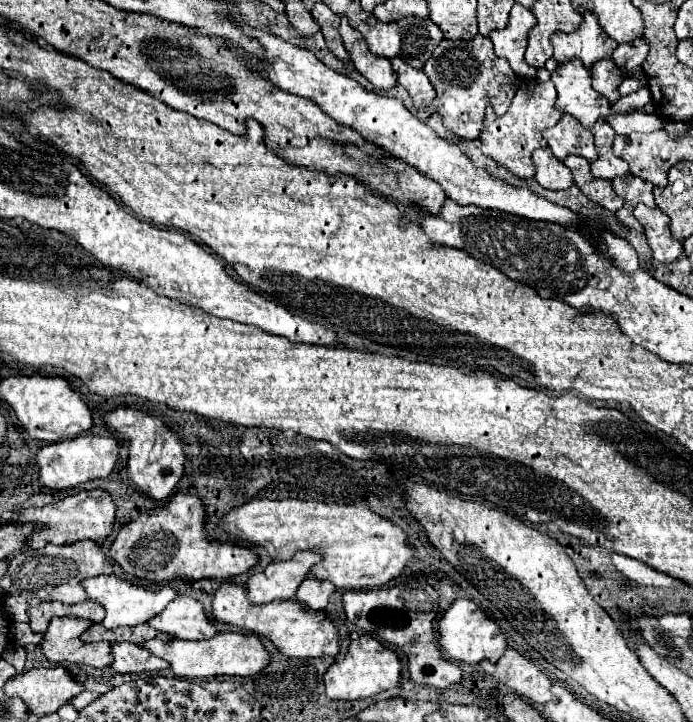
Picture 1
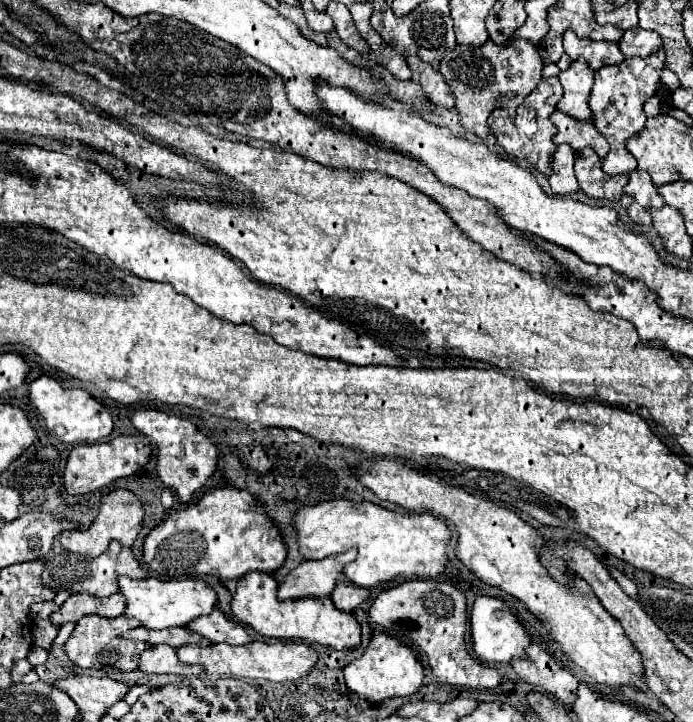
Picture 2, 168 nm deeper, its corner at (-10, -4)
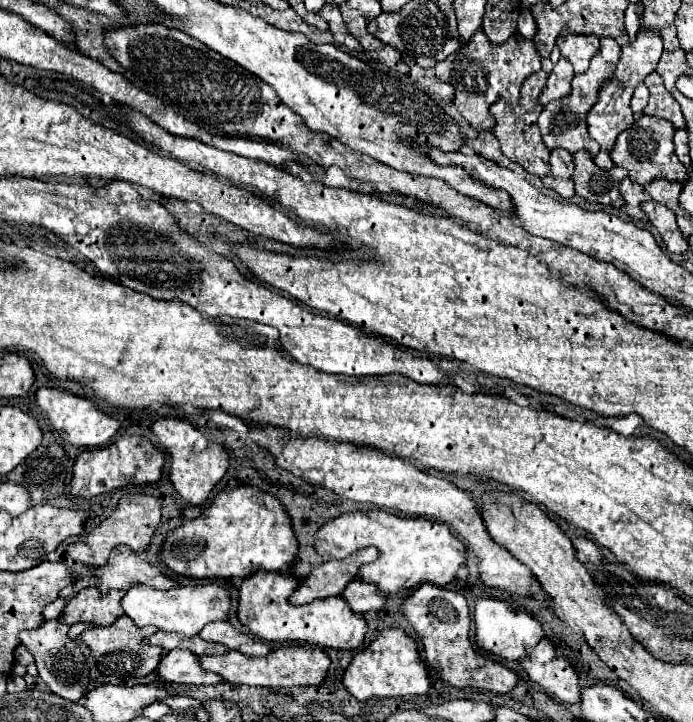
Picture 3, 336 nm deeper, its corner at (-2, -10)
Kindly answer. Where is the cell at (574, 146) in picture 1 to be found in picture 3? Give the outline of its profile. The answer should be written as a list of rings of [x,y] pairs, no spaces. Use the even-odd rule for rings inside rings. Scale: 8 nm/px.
[[[601,39],[601,49],[599,53],[591,59],[591,65],[585,73],[581,75],[575,75],[573,77],[573,89],[571,93],[565,97],[565,99],[559,99],[559,101],[553,101],[549,103],[543,113],[539,115],[539,129],[541,129],[541,135],[543,135],[543,143],[549,147],[549,149],[555,149],[555,147],[563,147],[567,149],[569,153],[575,153],[579,149],[585,149],[589,151],[593,157],[599,153],[599,145],[597,141],[593,141],[587,133],[587,123],[585,123],[585,115],[587,111],[593,107],[595,99],[597,99],[597,91],[599,91],[599,85],[603,79],[609,79],[615,71],[615,65],[619,61],[619,53],[621,53],[621,47],[613,41],[613,39]]]

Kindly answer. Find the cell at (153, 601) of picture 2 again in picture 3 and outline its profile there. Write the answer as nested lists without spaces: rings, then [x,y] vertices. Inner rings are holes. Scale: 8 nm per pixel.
[[[217,583],[177,585],[167,591],[159,591],[159,589],[151,589],[151,587],[143,587],[143,585],[131,585],[121,599],[121,607],[123,607],[125,615],[137,627],[151,625],[161,631],[171,631],[171,633],[179,633],[183,637],[191,637],[191,635],[197,635],[207,623],[217,621],[217,619],[227,619],[229,593]]]

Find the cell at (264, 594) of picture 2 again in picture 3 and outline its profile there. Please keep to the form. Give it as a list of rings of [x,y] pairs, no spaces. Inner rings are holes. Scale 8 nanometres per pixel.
[[[257,571],[255,575],[243,579],[239,587],[239,607],[237,619],[245,625],[253,635],[265,641],[301,641],[309,645],[317,645],[321,649],[357,649],[363,639],[367,625],[361,615],[355,615],[343,597],[317,599],[309,605],[293,607],[287,603],[291,589],[295,589],[299,581],[289,573],[275,571]]]

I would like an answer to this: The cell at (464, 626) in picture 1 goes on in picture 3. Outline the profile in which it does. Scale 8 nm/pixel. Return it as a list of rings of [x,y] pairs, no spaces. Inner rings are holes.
[[[479,599],[475,605],[475,641],[477,647],[485,653],[489,653],[495,659],[503,661],[519,661],[535,643],[543,639],[541,623],[527,615],[525,611],[515,609],[507,601],[497,601],[497,599]]]

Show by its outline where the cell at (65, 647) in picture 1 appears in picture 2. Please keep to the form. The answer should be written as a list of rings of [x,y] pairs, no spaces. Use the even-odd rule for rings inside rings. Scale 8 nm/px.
[[[87,615],[77,621],[75,631],[71,633],[69,641],[65,643],[67,655],[73,663],[77,663],[83,669],[103,669],[103,667],[115,667],[121,671],[135,671],[139,667],[139,655],[149,649],[149,643],[139,643],[139,641],[129,641],[123,639],[121,635],[129,629],[139,627],[139,621],[129,619],[125,615],[115,617],[115,619],[105,619],[99,615]]]

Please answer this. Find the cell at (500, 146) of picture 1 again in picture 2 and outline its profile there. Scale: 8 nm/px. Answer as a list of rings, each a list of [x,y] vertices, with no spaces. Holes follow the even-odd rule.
[[[543,77],[539,81],[539,85],[535,87],[535,91],[531,95],[527,95],[525,101],[517,107],[515,117],[509,117],[507,111],[503,111],[503,109],[495,109],[491,113],[491,129],[495,131],[497,145],[501,149],[505,149],[505,153],[515,157],[517,161],[529,163],[533,169],[537,169],[543,175],[553,173],[551,159],[557,151],[557,145],[553,143],[553,137],[555,137],[557,129],[549,121],[549,115],[555,111],[555,105],[557,105],[561,95],[563,95],[563,89],[559,85],[559,79],[557,77]]]

